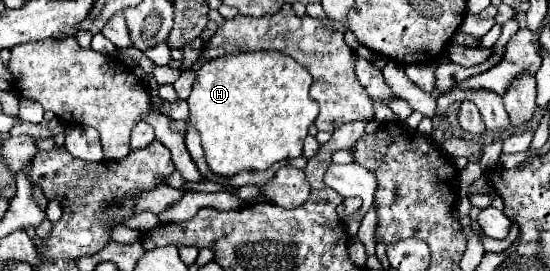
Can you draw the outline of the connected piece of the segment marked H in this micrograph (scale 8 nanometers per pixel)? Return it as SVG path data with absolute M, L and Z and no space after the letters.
M278 50L224 54L224 58L202 64L196 70L194 88L186 102L190 106L190 122L202 136L202 148L210 170L220 176L234 176L242 170L266 170L280 160L298 158L308 128L318 116L318 104L308 94L310 86L310 72Z

